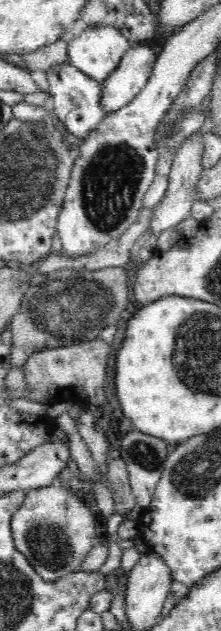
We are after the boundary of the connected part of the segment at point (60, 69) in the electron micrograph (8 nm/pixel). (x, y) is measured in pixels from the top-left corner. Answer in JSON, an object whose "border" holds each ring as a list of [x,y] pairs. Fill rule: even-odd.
{"border":[[[70,61],[57,63],[45,72],[50,84],[50,95],[54,98],[53,112],[64,123],[64,127],[81,141],[106,115],[106,111],[100,108],[101,83],[84,74]]]}

